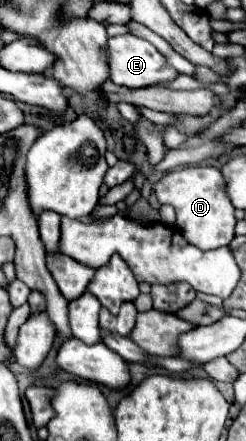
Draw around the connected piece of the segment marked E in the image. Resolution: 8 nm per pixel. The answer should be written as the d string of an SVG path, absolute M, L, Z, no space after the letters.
M123 35L123 37L109 39L109 65L111 65L111 81L115 85L123 85L129 89L171 83L179 75L179 71L173 69L165 61L165 57L157 51L157 47L153 47L149 41L135 37L135 35Z

